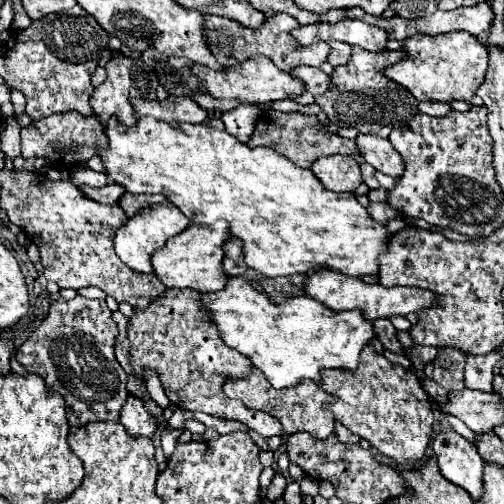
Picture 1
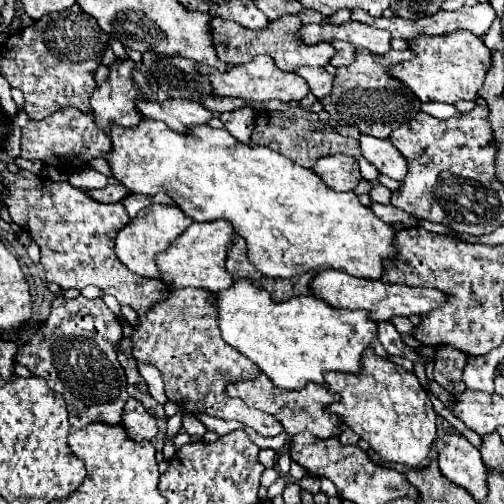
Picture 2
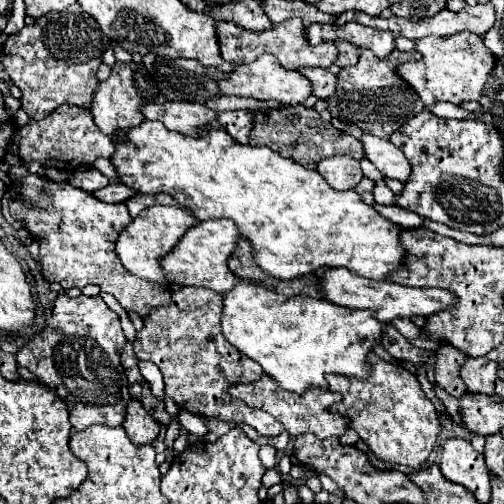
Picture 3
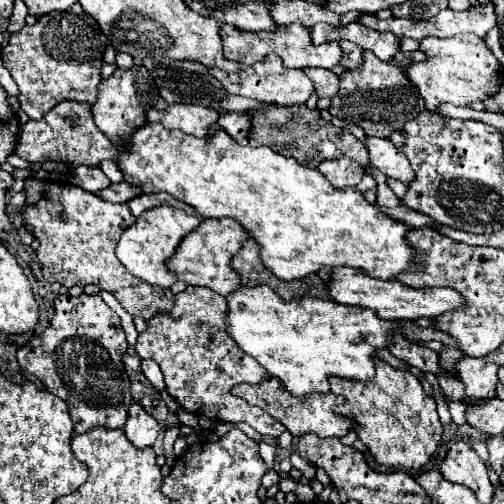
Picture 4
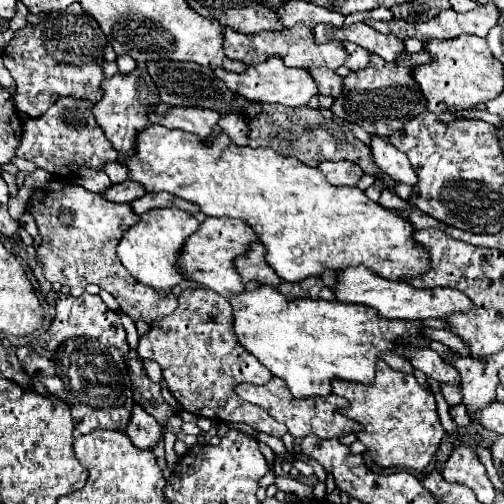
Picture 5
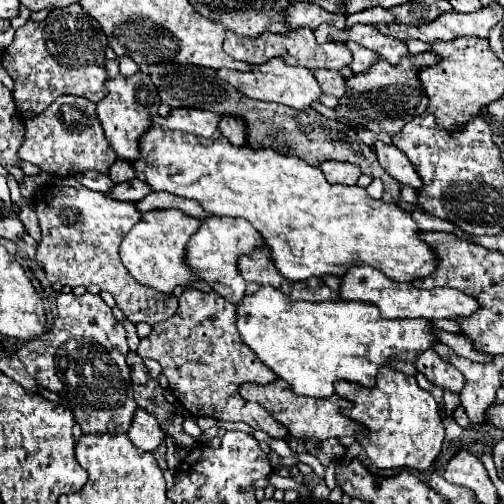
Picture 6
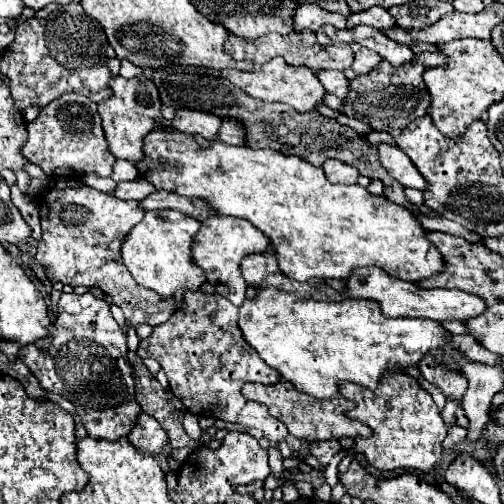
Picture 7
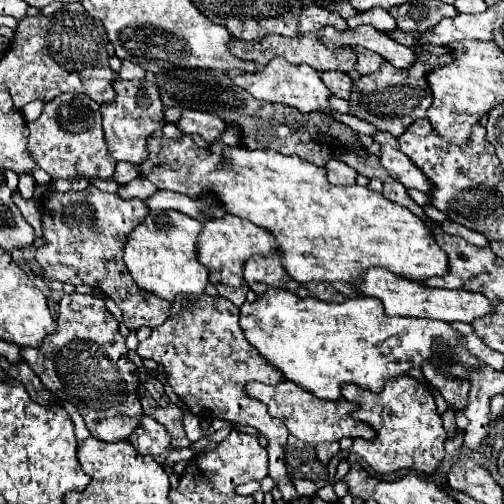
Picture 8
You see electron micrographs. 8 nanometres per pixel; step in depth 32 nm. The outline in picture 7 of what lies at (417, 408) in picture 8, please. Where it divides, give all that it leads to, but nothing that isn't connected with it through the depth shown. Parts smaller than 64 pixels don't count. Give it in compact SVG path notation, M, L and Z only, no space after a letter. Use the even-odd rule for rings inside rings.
M390 372L380 380L380 388L376 388L376 392L356 384L340 384L340 396L356 404L350 416L372 428L372 436L356 438L354 446L356 452L364 454L378 470L406 468L430 472L440 462L446 426L432 396L420 388L416 378L404 372Z

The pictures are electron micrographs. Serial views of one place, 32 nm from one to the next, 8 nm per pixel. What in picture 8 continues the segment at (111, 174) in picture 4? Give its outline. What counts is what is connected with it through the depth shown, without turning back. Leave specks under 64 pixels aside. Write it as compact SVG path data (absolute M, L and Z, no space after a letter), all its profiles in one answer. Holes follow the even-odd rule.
M118 162L118 164L116 164L116 168L114 168L114 176L112 176L112 178L114 178L118 184L124 184L124 182L134 180L138 174L140 174L140 172L138 172L138 168L136 168L134 164Z

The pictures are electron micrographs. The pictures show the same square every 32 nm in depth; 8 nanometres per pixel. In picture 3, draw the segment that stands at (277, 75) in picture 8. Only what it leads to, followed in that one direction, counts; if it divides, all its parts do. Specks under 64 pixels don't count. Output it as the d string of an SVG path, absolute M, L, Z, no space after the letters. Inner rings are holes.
M262 54L252 64L236 66L228 74L216 68L206 68L206 72L212 76L212 80L216 80L220 94L226 94L226 96L244 96L244 98L254 98L254 100L278 100L280 104L290 106L290 104L300 104L312 94L312 86L308 84L308 80L296 70L284 70L272 54Z

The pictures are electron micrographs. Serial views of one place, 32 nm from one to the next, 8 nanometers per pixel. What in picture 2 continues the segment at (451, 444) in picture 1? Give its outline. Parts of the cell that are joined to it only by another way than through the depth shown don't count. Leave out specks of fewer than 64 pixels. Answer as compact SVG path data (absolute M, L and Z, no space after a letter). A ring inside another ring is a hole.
M444 434L436 438L434 448L438 450L440 472L450 482L466 488L476 502L484 502L488 494L486 466L478 448L460 434Z

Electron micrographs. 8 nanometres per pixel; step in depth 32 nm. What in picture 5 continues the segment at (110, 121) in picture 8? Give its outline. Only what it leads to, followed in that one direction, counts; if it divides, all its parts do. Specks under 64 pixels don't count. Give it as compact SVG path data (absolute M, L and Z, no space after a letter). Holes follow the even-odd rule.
M142 66L128 74L118 72L116 76L106 78L102 84L102 98L94 104L92 112L112 146L122 156L132 156L136 134L148 126L148 112L156 110L156 102L160 102L160 96L156 96L156 86L152 84L146 68Z

